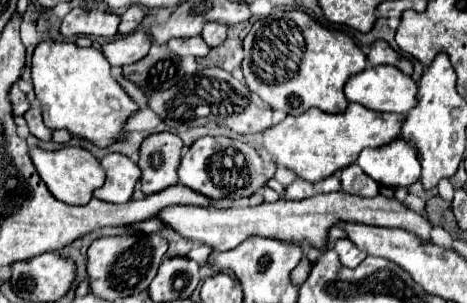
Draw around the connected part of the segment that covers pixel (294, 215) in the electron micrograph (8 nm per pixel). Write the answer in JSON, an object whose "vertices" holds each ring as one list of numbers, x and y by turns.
{"vertices":[[343,190,339,192,329,192,329,194,317,194,299,202,293,200,283,200,279,198,273,204,259,204,259,206,245,206,245,208,225,208,225,210,211,210,211,208,199,208,199,206,171,206,161,210,159,218,169,224,175,232,179,232,183,238,203,242,211,246,213,250,231,250,239,246,243,240,249,236,267,236,267,238,277,238,285,242,301,242,309,240,311,246,323,248,327,242,327,230,337,222,337,220,347,220,347,222,365,222,371,226,387,226,387,228,403,228,415,236,419,236,423,242,431,242,431,230,433,224,419,216,417,212,405,208,399,200,389,200,385,196,375,196,375,198,361,198,353,194,345,194]]}

